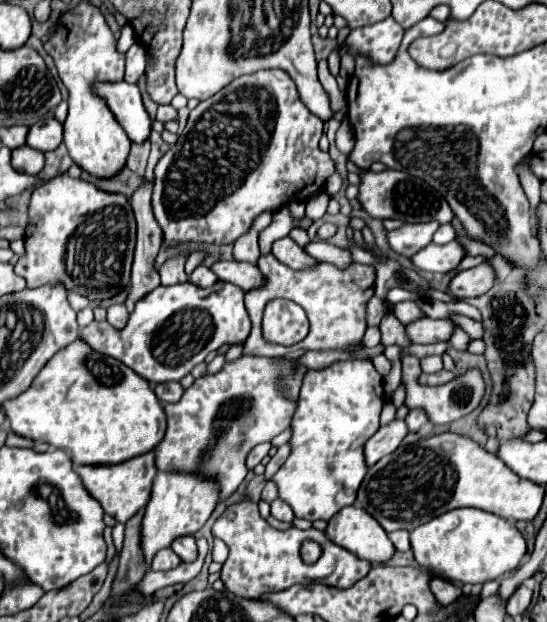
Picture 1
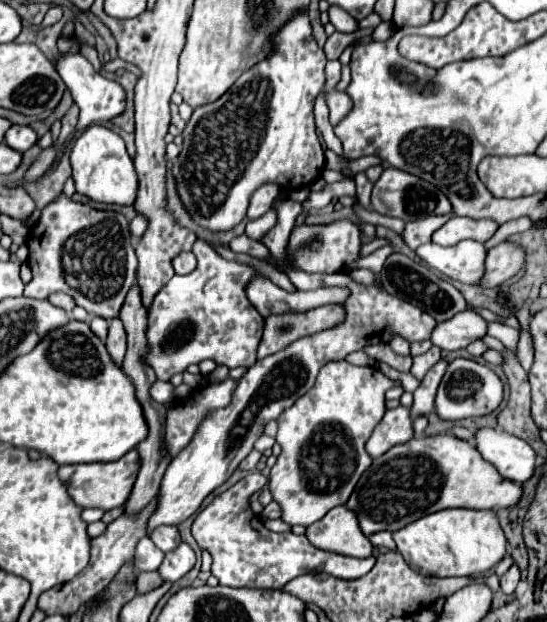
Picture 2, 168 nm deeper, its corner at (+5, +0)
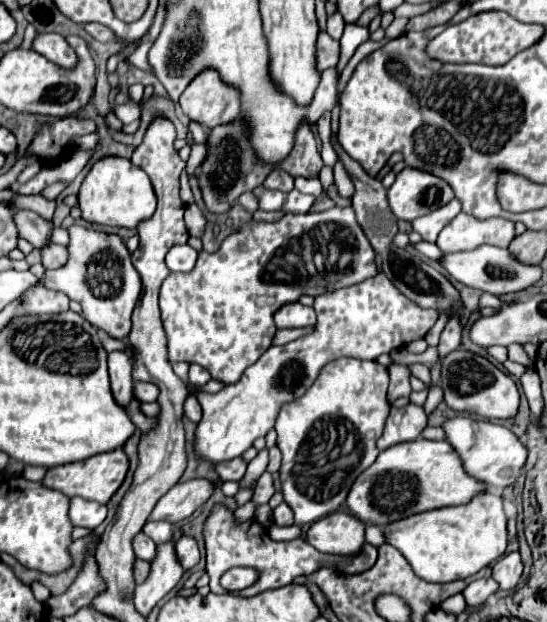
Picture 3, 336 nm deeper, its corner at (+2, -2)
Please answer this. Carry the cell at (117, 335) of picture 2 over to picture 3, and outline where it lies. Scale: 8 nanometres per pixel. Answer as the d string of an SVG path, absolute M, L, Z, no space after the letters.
M122 350L110 352L108 354L108 372L110 372L114 398L122 406L128 406L130 404L130 396L132 396L132 388L134 388L130 358Z

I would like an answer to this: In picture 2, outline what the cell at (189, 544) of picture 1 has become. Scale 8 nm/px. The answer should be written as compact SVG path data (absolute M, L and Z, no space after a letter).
M157 526L157 528L149 534L149 538L151 538L151 542L153 542L159 550L163 550L163 552L173 550L173 548L177 548L177 546L181 544L181 536L179 536L179 530L177 530L175 526Z

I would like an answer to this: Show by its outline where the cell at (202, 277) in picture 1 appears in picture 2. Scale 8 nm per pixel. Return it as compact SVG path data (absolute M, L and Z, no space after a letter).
M179 252L175 258L173 258L173 268L175 268L175 274L189 274L193 272L197 266L197 260L193 256L193 252Z

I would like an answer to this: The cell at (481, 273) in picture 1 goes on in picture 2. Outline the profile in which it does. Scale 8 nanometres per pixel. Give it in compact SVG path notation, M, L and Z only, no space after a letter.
M501 242L487 252L487 272L481 286L493 288L513 278L525 266L525 250L513 242Z

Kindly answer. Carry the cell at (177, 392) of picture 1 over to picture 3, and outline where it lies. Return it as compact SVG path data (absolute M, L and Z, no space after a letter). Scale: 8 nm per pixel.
M136 382L136 386L134 386L134 396L138 396L138 400L142 400L142 402L156 402L158 394L160 394L160 390L156 384Z

